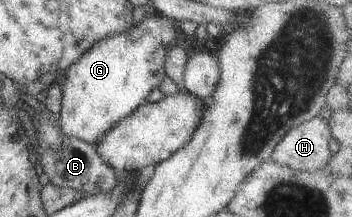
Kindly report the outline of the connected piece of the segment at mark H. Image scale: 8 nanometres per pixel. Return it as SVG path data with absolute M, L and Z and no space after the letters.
M316 116L289 130L275 146L275 151L271 154L270 160L293 171L314 172L321 170L332 158L328 148L331 139L332 135L328 120L321 116Z

